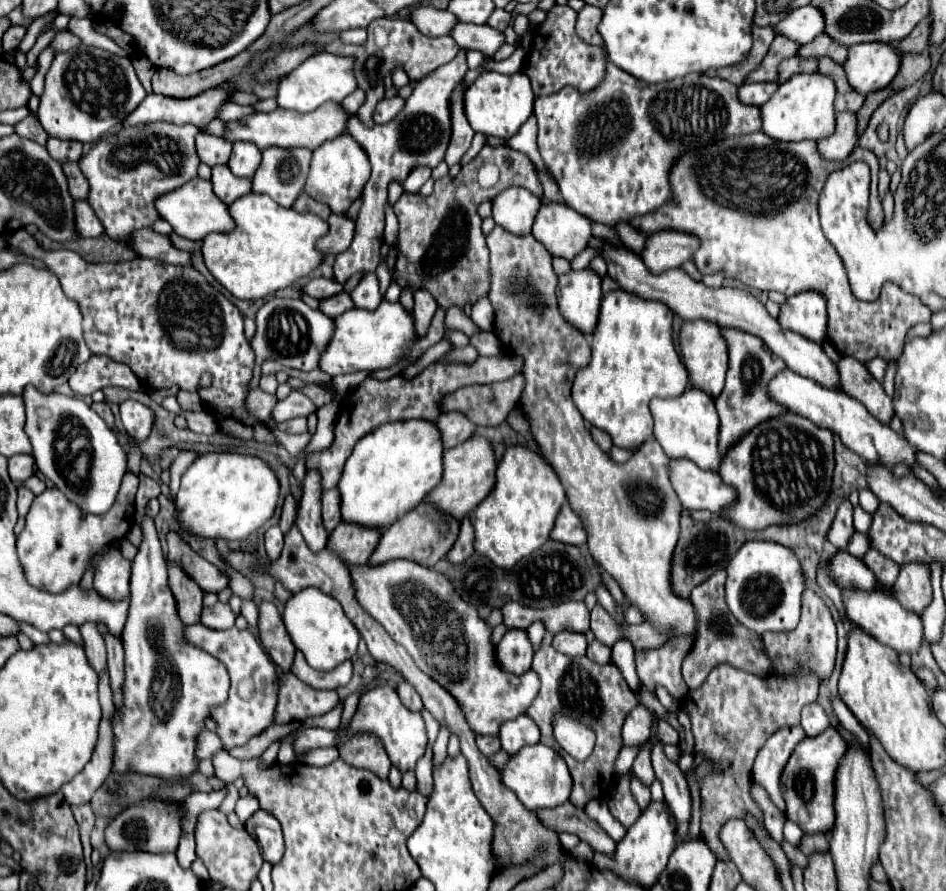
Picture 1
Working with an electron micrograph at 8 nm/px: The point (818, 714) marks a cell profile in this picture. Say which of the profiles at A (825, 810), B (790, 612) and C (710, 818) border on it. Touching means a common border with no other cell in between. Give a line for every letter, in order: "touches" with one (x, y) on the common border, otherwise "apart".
A: touches (819, 734)
B: apart
C: touches (802, 709)

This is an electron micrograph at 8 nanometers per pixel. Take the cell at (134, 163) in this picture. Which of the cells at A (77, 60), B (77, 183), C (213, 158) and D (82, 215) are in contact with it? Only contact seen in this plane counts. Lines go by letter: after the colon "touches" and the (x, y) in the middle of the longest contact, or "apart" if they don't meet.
A: touches (101, 138)
B: touches (86, 178)
C: touches (195, 147)
D: touches (96, 216)

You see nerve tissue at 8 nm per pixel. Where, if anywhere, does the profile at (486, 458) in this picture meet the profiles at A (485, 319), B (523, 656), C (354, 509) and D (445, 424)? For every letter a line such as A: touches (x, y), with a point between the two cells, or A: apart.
A: apart
B: apart
C: touches (441, 476)
D: touches (460, 443)

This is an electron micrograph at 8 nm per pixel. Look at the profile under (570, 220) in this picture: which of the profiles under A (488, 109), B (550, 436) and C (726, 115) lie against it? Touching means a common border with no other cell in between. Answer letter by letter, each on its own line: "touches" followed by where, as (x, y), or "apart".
A: apart
B: touches (542, 244)
C: touches (578, 212)

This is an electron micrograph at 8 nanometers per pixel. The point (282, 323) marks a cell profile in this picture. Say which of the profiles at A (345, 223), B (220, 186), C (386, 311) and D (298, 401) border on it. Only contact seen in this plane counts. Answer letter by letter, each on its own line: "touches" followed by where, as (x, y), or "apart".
A: apart
B: apart
C: touches (328, 343)
D: apart

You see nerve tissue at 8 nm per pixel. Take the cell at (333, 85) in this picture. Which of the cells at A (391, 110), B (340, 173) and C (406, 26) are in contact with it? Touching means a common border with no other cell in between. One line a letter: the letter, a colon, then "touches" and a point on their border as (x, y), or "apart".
A: apart
B: apart
C: touches (345, 55)

